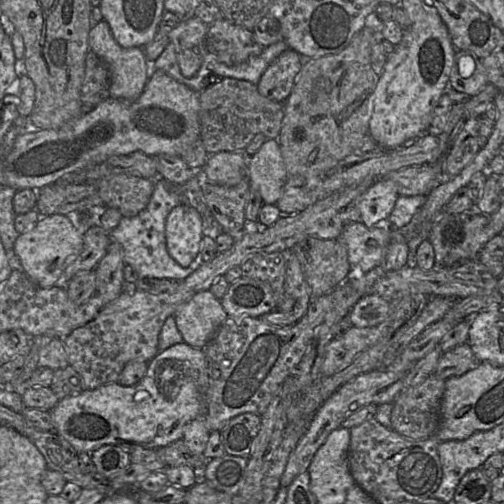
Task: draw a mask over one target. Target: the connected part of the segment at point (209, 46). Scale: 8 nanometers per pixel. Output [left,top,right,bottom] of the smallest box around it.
[205,18,264,66]

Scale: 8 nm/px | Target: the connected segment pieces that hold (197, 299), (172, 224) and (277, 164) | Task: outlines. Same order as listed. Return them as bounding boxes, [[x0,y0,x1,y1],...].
[[173,290,228,348],[165,203,205,267],[247,139,288,204]]

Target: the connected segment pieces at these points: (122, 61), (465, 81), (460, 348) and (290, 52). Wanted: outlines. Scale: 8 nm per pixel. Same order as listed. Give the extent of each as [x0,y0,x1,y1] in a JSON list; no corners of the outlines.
[[88,19,149,102],[449,50,488,97],[434,343,477,380],[256,48,304,103]]

